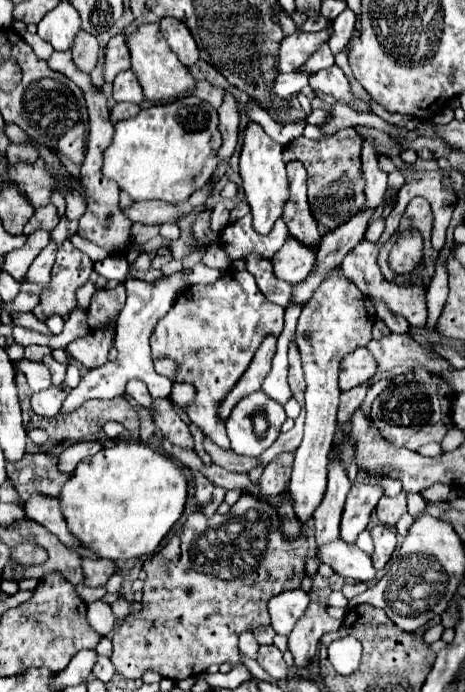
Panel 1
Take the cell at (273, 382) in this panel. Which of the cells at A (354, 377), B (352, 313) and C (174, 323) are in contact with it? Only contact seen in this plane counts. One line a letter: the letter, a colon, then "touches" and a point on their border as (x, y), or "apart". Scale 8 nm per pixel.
A: apart
B: touches (297, 322)
C: touches (284, 322)

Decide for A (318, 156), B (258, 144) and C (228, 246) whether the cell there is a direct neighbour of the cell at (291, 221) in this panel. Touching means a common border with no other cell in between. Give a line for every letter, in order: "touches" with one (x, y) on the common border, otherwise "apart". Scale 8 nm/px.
A: touches (306, 188)
B: touches (287, 189)
C: touches (285, 225)

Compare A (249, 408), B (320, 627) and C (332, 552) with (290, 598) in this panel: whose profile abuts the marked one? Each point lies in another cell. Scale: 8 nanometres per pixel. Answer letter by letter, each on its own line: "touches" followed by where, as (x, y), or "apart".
A: apart
B: touches (299, 618)
C: apart

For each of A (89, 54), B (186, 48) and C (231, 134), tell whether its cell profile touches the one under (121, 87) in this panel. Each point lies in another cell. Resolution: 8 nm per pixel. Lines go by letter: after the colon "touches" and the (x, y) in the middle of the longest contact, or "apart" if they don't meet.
A: apart
B: apart
C: apart

